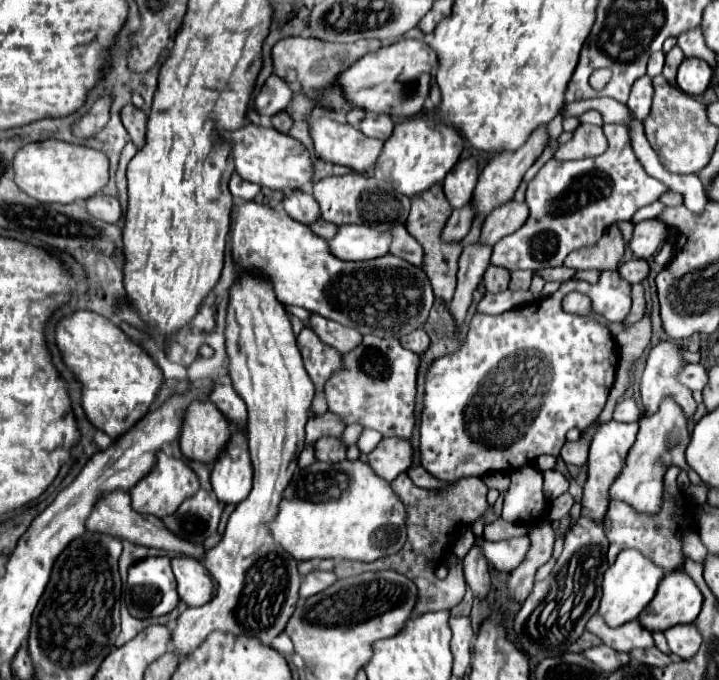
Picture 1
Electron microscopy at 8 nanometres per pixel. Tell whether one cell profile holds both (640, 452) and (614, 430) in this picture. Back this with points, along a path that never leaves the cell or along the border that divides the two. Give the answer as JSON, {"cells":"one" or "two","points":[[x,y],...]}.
{"cells":"two","points":[[610,500],[608,500],[608,490],[611,488],[612,482],[615,482],[615,479],[621,474],[627,455],[635,444],[639,432],[639,422]]}

